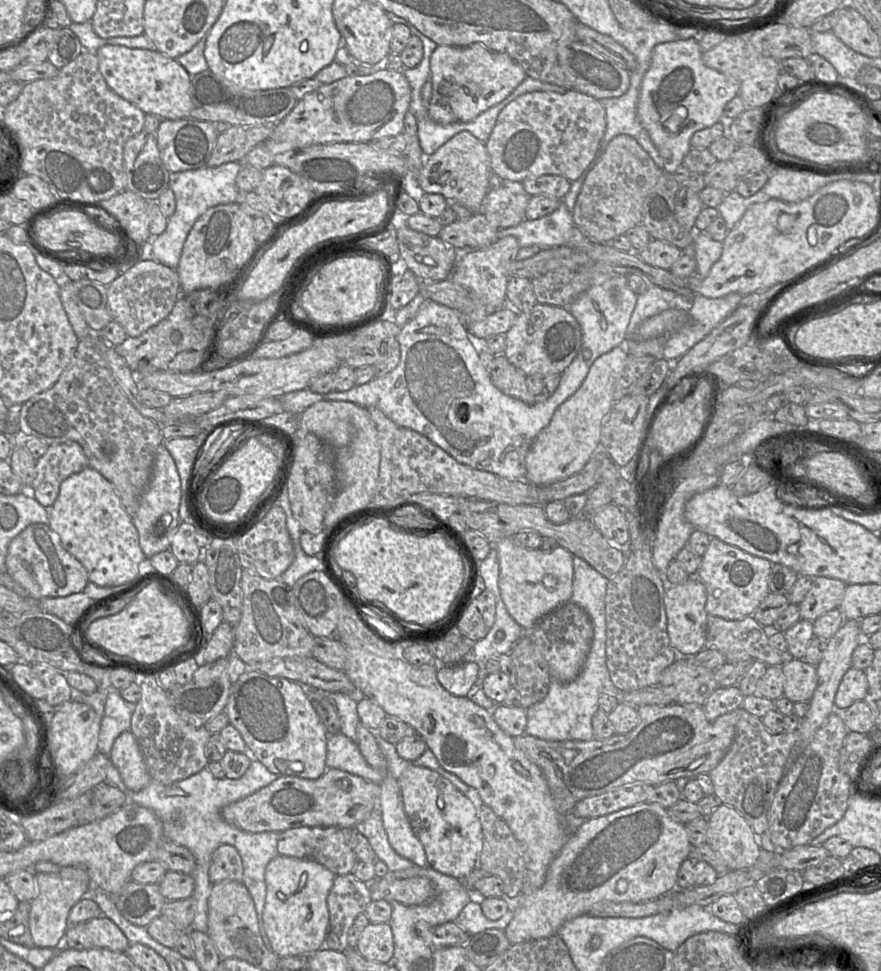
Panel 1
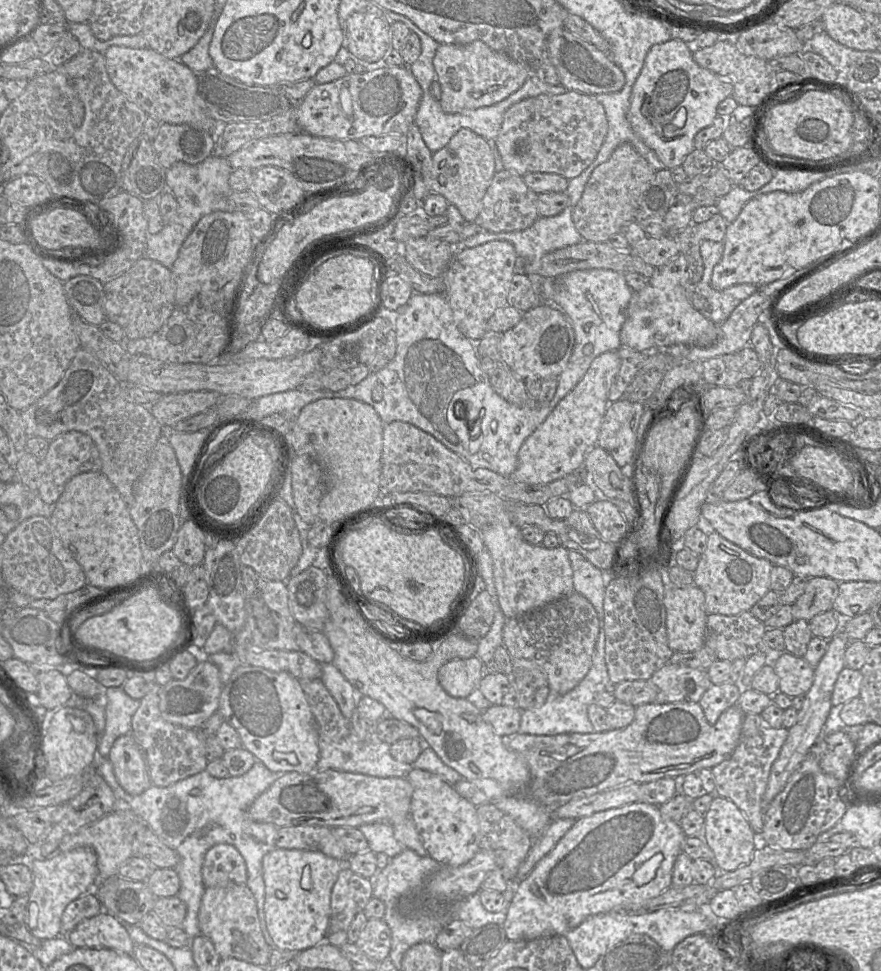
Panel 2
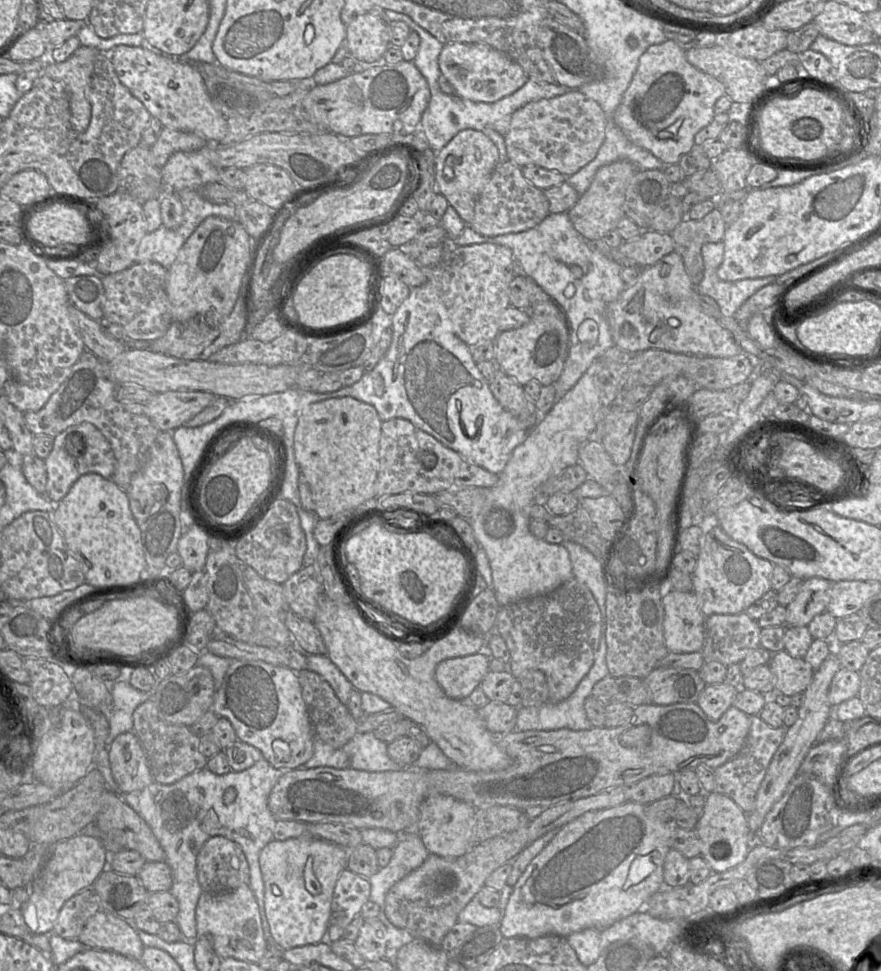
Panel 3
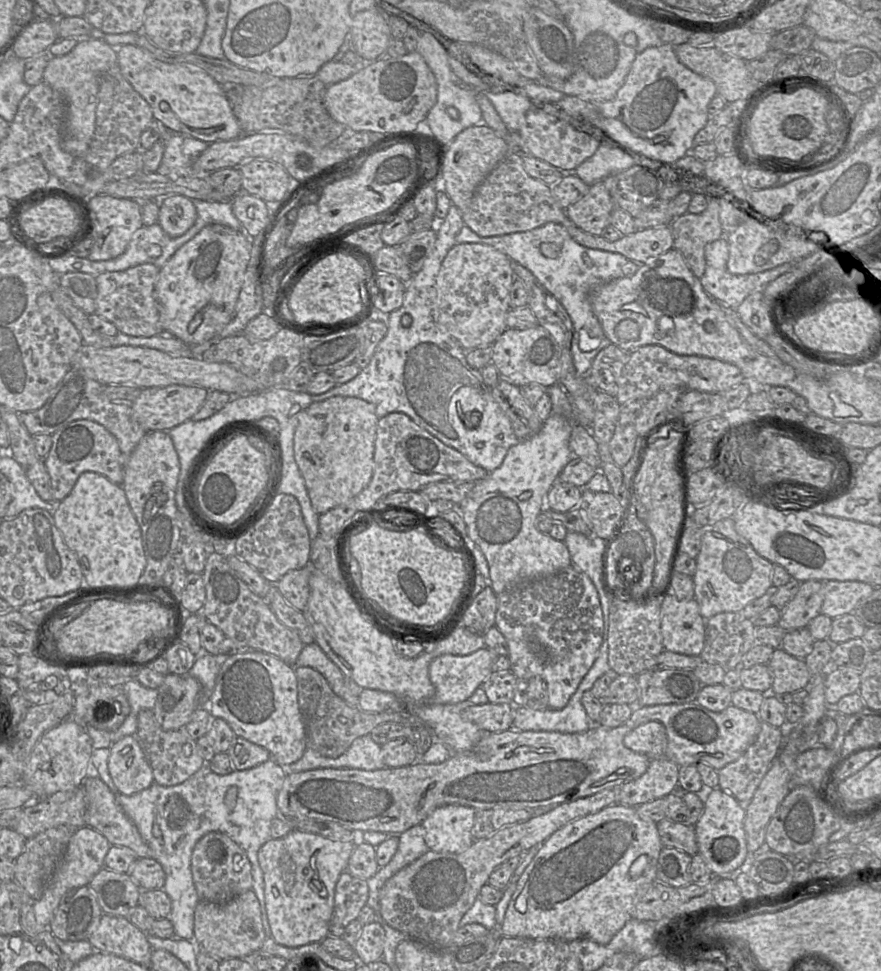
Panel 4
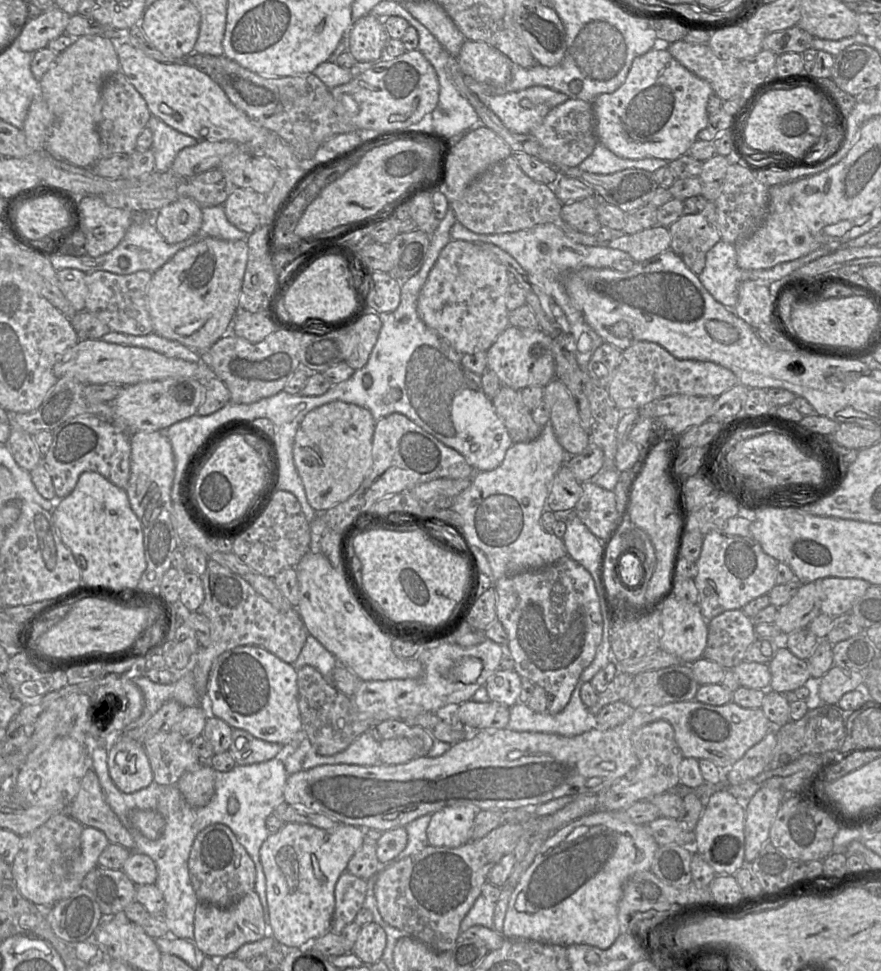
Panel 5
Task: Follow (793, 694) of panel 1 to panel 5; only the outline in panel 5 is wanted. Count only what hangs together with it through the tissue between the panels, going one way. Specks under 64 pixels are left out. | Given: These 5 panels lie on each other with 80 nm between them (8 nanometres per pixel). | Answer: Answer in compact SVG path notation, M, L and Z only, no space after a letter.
M781 646L769 662L770 688L778 693L795 691L803 686L810 675L807 660L796 657L786 646Z

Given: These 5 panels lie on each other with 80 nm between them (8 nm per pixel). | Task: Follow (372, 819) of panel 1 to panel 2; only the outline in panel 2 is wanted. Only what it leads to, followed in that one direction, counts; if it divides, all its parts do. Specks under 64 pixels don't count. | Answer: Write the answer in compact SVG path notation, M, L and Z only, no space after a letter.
M386 822L364 824L358 829L365 836L369 849L375 854L384 853L389 858L393 858L405 848L395 839L393 826Z

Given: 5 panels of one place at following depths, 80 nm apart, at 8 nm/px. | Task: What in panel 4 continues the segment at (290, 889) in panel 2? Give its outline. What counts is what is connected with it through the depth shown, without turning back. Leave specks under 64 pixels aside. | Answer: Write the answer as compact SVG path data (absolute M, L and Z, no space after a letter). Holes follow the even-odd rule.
M293 829L284 837L278 839L271 838L261 846L258 851L258 862L264 878L264 898L268 923L272 933L272 937L276 943L286 947L298 947L309 943L320 943L325 937L329 935L330 922L334 910L334 893L336 883L341 873L347 870L348 861L355 848L355 845L356 840L351 842L333 841L318 834ZM273 886L275 886L279 890L279 895L277 897L275 897L272 893Z

